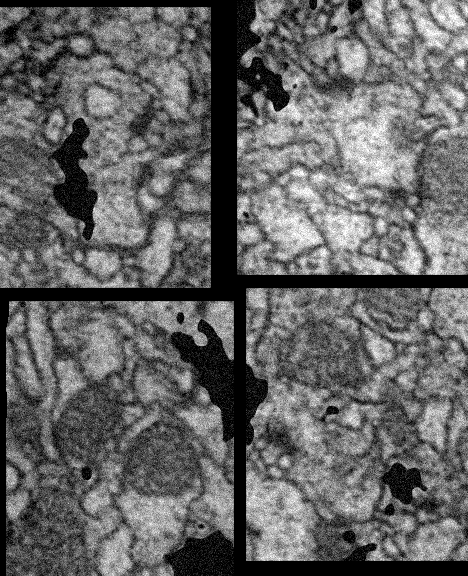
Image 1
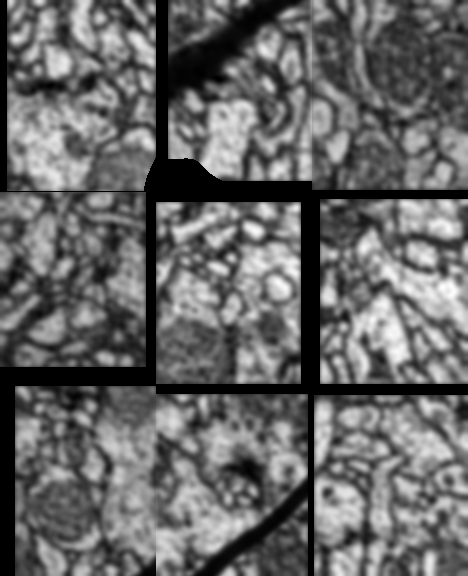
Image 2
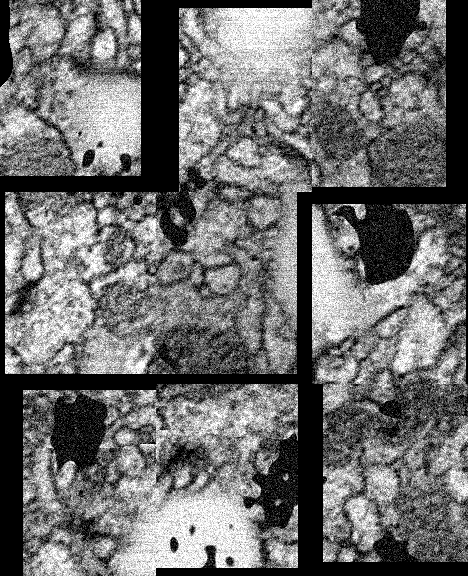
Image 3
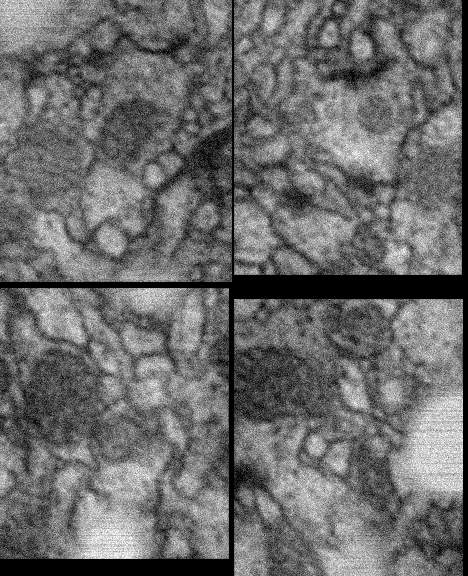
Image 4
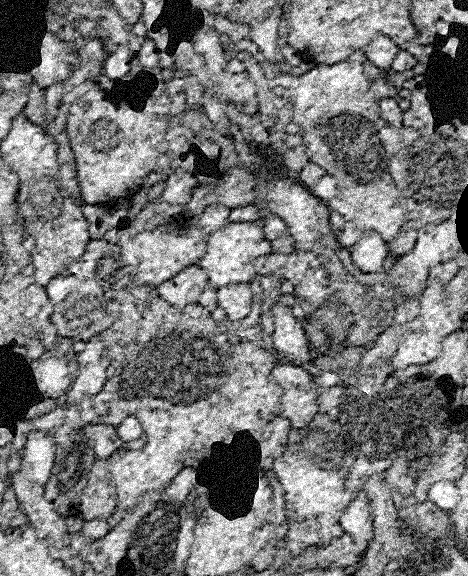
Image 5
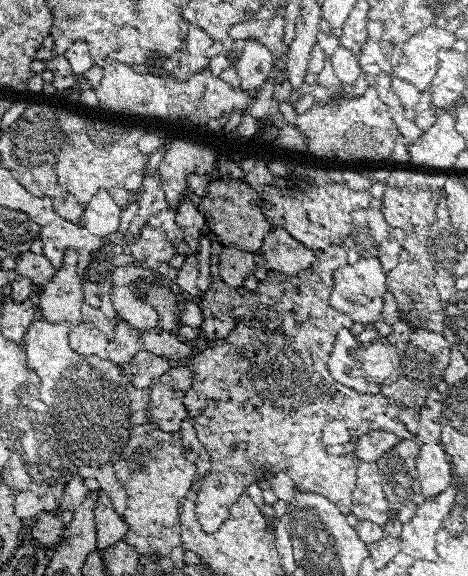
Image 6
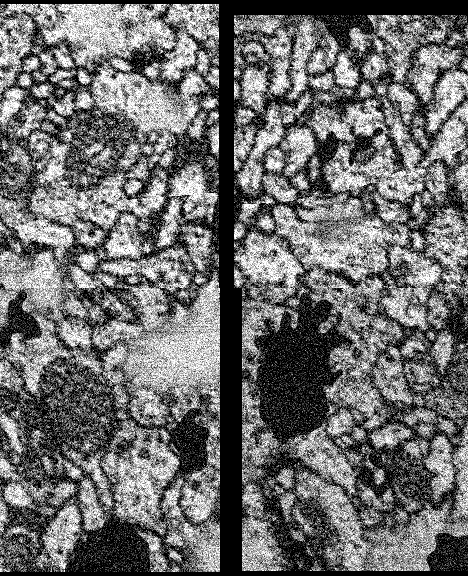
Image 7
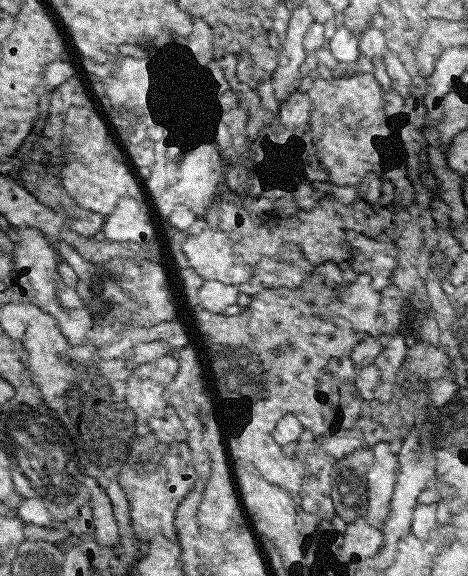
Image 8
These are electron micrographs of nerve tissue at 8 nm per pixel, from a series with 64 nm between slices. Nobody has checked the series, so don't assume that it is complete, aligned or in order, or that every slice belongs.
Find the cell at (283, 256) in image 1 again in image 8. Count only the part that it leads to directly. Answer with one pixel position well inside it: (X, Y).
(210, 252)

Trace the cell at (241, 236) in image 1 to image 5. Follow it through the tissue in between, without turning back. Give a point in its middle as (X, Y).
(301, 270)

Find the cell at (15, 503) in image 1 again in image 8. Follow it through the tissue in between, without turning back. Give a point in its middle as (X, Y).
(33, 512)

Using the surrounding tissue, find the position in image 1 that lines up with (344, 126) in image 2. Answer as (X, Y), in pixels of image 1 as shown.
(27, 490)

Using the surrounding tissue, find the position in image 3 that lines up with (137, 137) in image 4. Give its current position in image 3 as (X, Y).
(325, 137)

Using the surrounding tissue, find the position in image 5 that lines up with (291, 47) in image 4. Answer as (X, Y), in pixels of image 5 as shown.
(188, 68)

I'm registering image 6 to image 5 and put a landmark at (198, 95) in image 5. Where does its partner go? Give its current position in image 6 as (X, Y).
(265, 105)

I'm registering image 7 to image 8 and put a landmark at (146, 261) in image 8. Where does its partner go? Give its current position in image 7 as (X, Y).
(142, 278)

